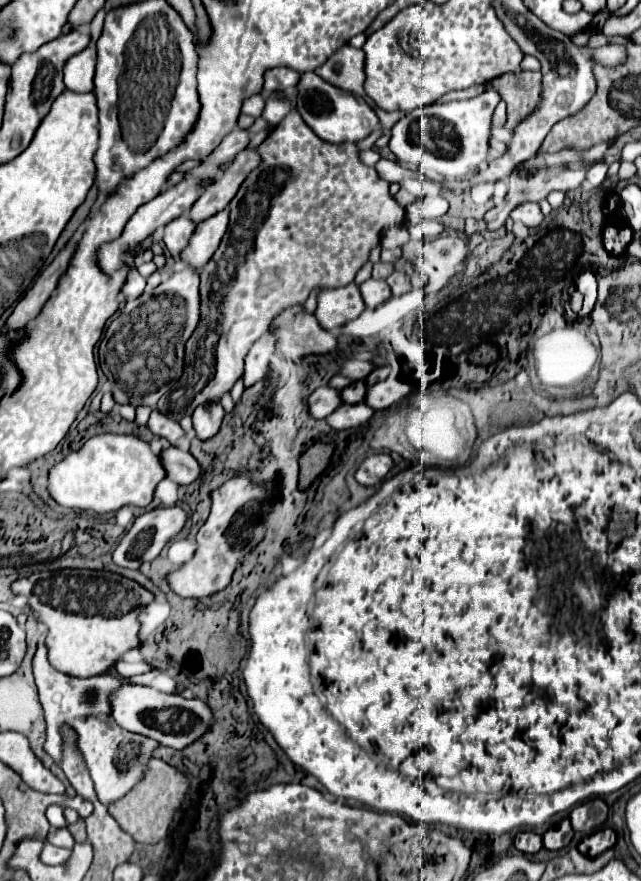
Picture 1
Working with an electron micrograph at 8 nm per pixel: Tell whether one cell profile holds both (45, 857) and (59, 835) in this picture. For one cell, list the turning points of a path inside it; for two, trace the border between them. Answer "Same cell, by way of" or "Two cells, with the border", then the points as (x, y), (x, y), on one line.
Two cells, with the border (46, 843), (49, 843), (50, 845), (56, 847), (70, 849)

